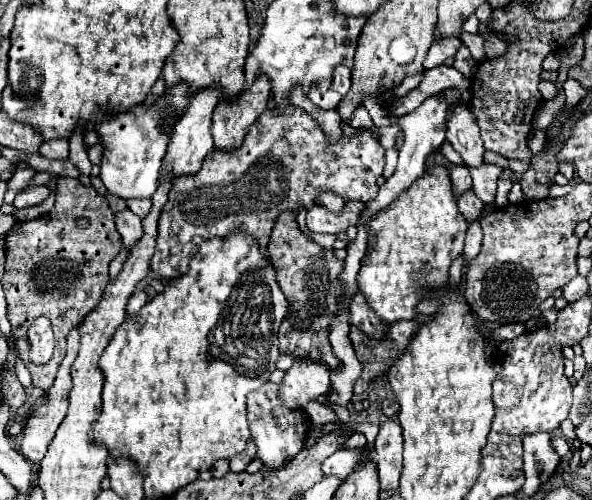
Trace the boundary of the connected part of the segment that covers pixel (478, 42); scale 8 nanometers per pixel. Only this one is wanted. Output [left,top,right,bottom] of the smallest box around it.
[458,29,486,63]

